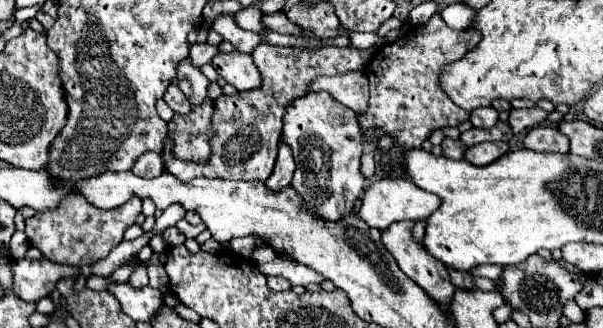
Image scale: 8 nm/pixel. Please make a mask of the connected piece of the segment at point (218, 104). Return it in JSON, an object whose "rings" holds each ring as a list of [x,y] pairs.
{"rings":[[[261,43],[253,51],[253,61],[261,71],[261,89],[249,93],[235,93],[231,97],[221,95],[215,99],[215,113],[211,117],[213,135],[209,137],[211,155],[209,161],[195,163],[173,155],[173,139],[165,137],[165,147],[161,157],[165,169],[181,181],[193,177],[217,177],[217,179],[241,179],[241,181],[265,181],[275,167],[277,149],[281,141],[281,127],[285,109],[299,97],[309,93],[309,85],[321,75],[343,75],[349,71],[363,71],[371,61],[371,51],[363,49],[339,49],[323,47],[317,51],[303,51],[297,47],[275,47]]]}

